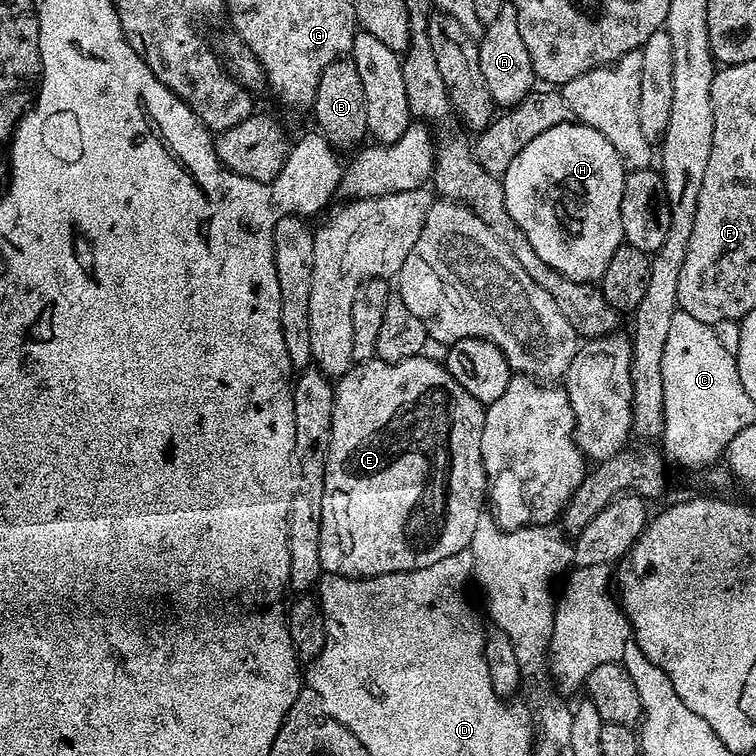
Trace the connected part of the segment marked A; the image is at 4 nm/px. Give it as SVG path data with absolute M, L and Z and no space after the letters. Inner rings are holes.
M511 2L504 3L498 18L485 27L478 43L478 62L482 62L482 75L486 77L486 90L490 90L493 105L504 110L513 108L534 91L538 81L526 51L526 42L522 42L522 33L518 30L518 14Z

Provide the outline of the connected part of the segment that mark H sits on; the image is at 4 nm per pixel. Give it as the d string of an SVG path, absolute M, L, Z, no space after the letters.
M569 122L546 130L546 134L538 134L538 138L529 142L514 162L510 162L502 177L504 205L546 266L558 270L558 274L566 274L566 278L574 278L574 282L590 284L600 281L602 274L606 274L614 250L624 243L620 207L625 175L626 166L620 160L618 150L614 150L598 130L579 122Z

